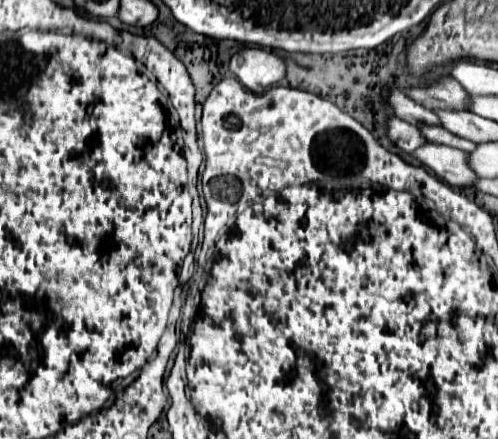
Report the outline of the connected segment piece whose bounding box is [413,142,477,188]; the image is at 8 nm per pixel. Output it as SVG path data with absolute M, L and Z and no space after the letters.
M429 142L419 150L415 150L413 156L421 160L425 166L429 166L439 178L443 178L451 186L461 186L461 188L475 186L477 174L471 170L469 156L463 150Z

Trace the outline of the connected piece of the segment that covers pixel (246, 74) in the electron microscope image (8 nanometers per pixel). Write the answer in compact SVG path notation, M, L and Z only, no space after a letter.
M243 48L231 58L231 72L251 92L265 92L285 78L285 60L261 48Z

